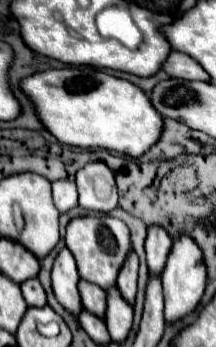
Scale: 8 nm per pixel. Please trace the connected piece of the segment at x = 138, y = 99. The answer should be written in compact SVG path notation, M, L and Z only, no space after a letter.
M64 67L64 69L48 69L42 73L34 73L22 81L24 93L32 99L40 121L46 129L58 137L60 143L84 147L84 149L108 149L128 157L142 157L152 145L156 145L164 131L164 117L154 109L150 97L134 83L108 75L106 71L92 67Z

